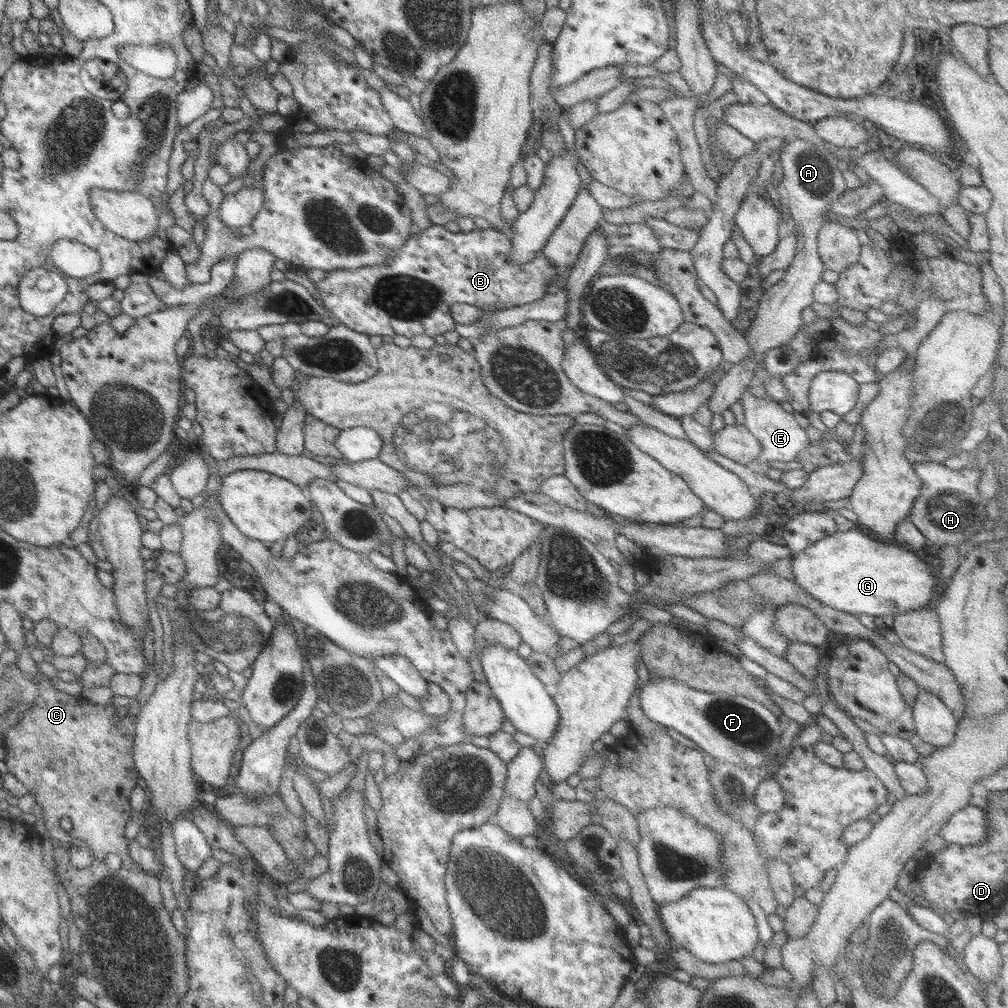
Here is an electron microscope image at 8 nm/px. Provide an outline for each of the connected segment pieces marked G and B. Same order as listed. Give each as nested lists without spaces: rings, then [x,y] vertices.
[[[857,526],[845,532],[836,531],[791,555],[789,566],[793,575],[792,581],[805,594],[829,608],[853,616],[867,614],[881,617],[887,614],[894,617],[907,610],[925,606],[927,600],[933,596],[933,591],[938,591],[935,573],[923,561],[923,554],[910,552],[895,542],[877,541]]]
[[[431,225],[420,233],[414,231],[410,238],[403,244],[400,244],[393,250],[387,251],[386,258],[383,259],[383,263],[385,264],[375,264],[375,266],[365,268],[351,268],[347,270],[329,272],[323,280],[313,283],[316,292],[319,294],[319,301],[322,308],[331,312],[331,314],[339,320],[341,326],[349,328],[353,332],[359,332],[359,334],[367,335],[368,337],[392,337],[393,335],[399,335],[404,336],[407,339],[411,339],[413,336],[421,334],[433,338],[455,329],[456,323],[453,322],[449,314],[451,306],[455,304],[469,304],[475,306],[481,311],[501,311],[515,306],[522,306],[523,304],[530,304],[531,302],[540,300],[547,294],[548,282],[551,278],[553,278],[553,276],[555,276],[555,269],[551,267],[551,263],[549,263],[546,257],[540,252],[538,252],[531,260],[528,260],[527,263],[523,263],[523,265],[513,265],[512,260],[510,260],[510,240],[507,237],[507,233],[493,228],[485,230],[473,229],[467,233],[453,233],[445,229],[444,226]]]

